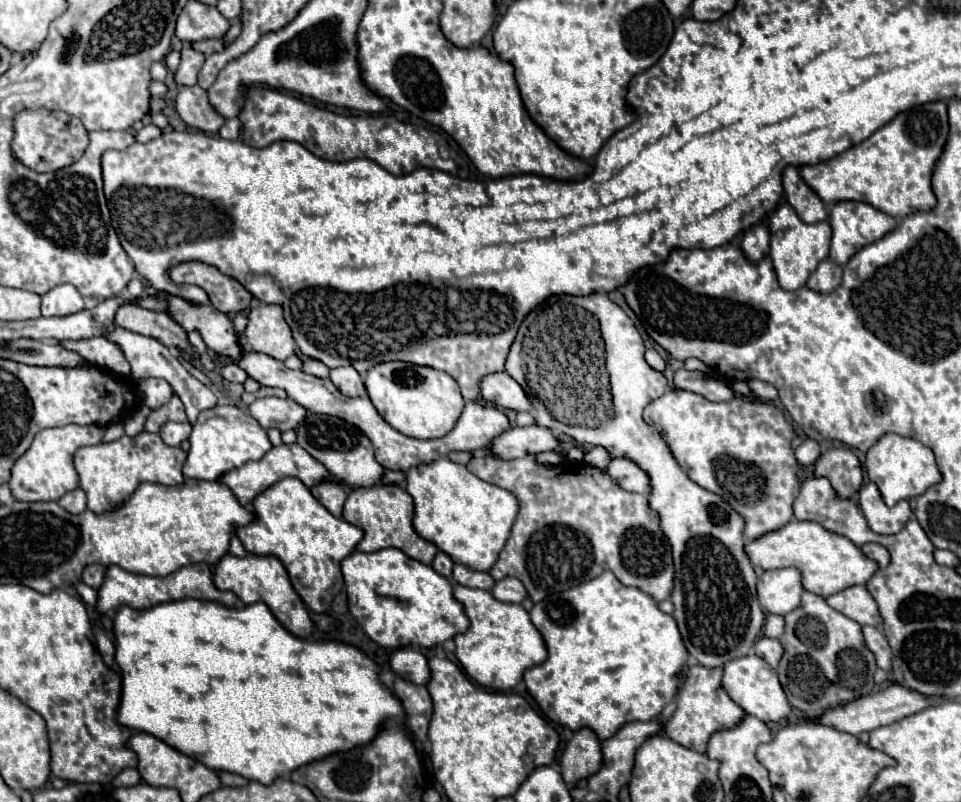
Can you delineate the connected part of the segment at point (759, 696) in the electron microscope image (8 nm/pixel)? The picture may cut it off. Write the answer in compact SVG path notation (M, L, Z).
M747 655L741 659L733 659L723 665L723 679L721 687L725 693L749 715L755 715L757 719L769 723L769 721L781 721L789 715L791 707L787 703L787 697L783 693L783 687L777 679L777 673L757 655Z

